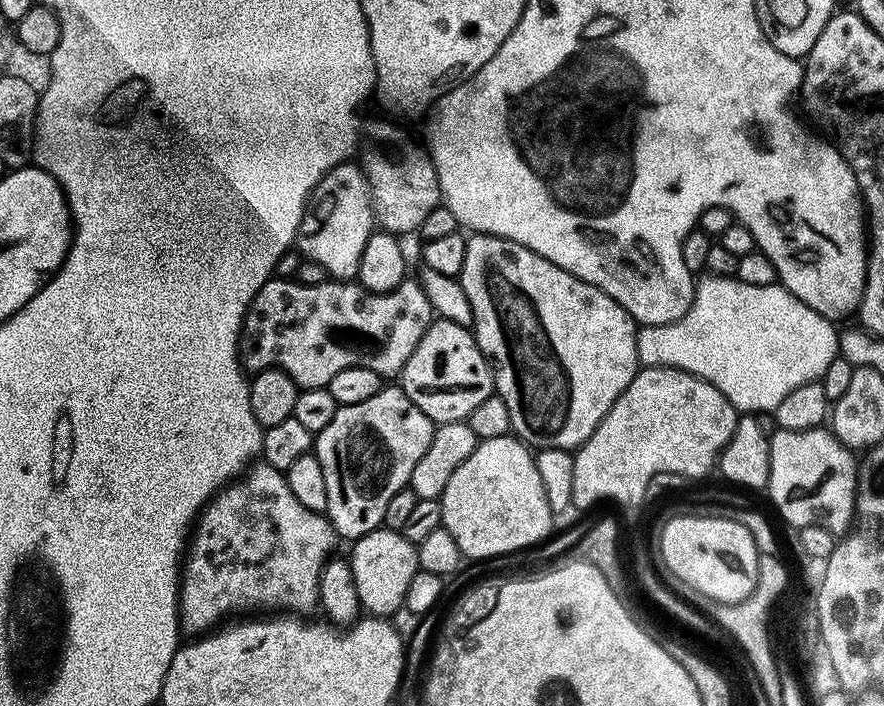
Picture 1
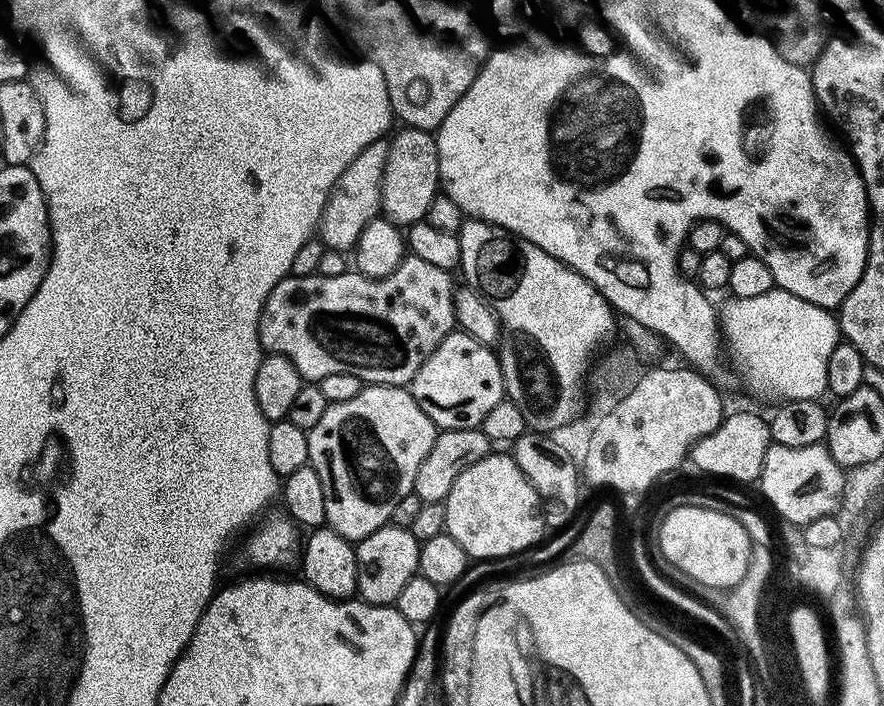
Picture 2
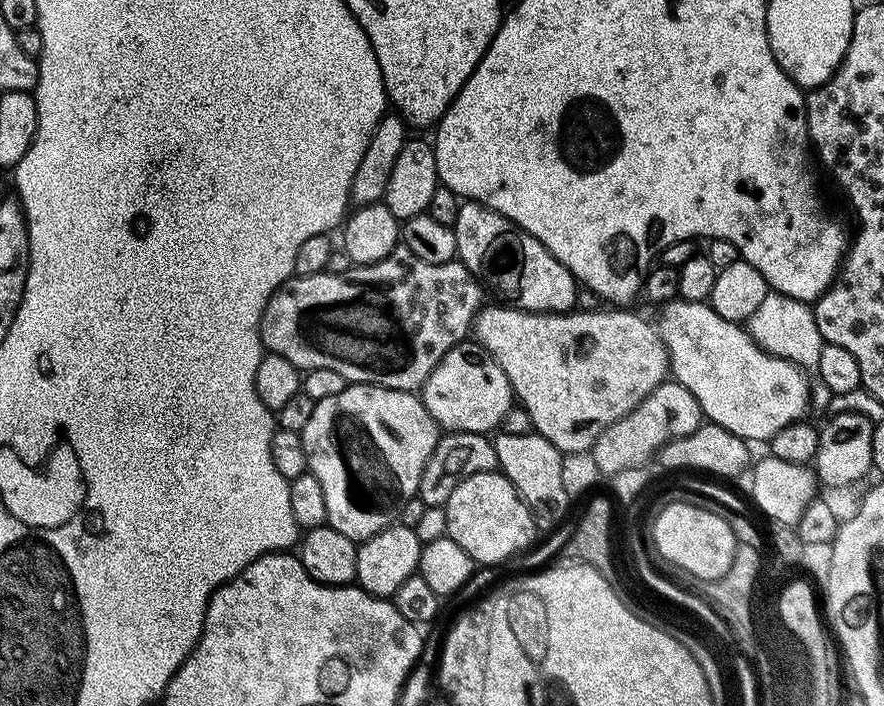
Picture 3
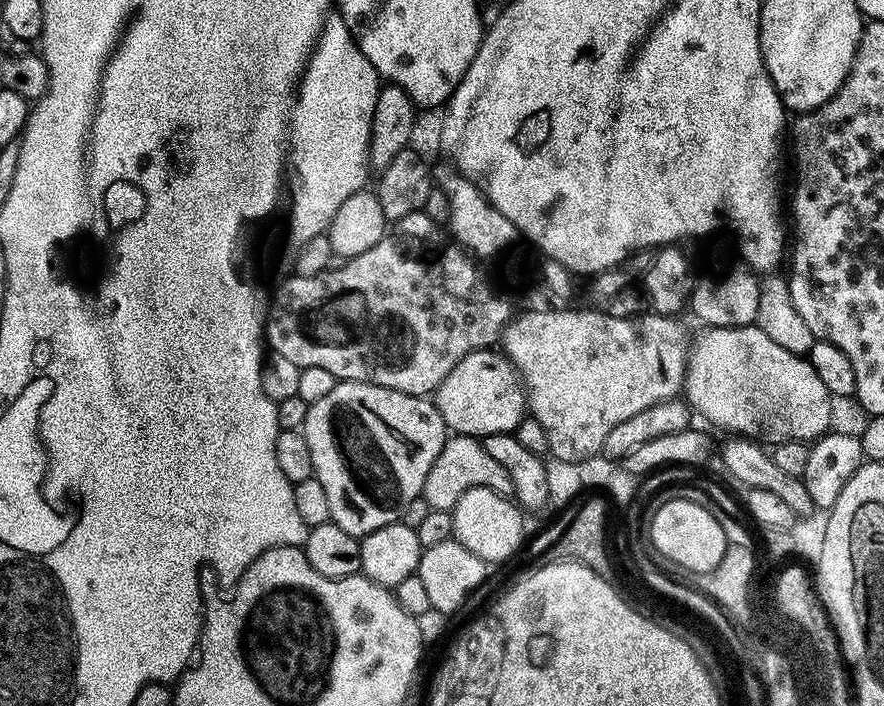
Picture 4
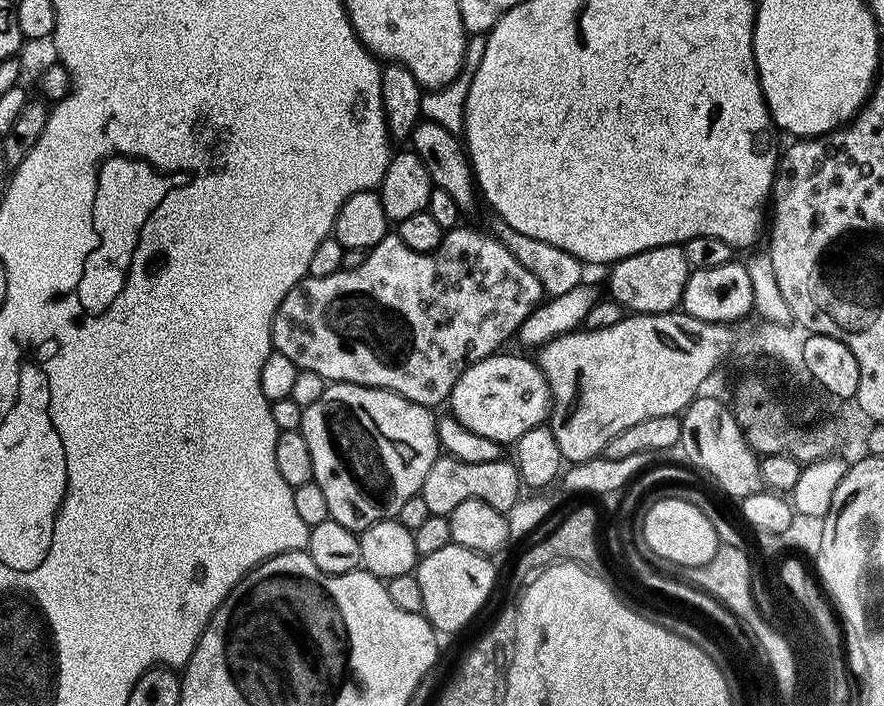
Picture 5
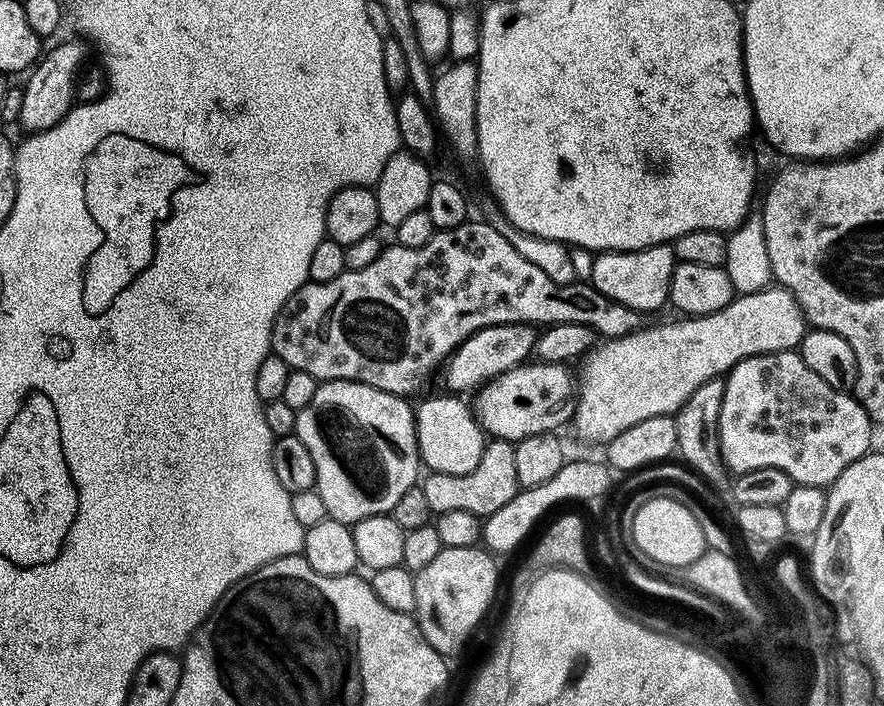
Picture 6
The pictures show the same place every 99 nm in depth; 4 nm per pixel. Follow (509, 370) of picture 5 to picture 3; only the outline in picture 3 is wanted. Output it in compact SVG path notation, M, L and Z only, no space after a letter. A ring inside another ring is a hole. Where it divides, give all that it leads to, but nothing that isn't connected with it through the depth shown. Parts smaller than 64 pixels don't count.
M466 339L434 366L422 389L422 402L441 429L492 434L503 425L506 414L514 407L514 393L496 359L481 344Z

